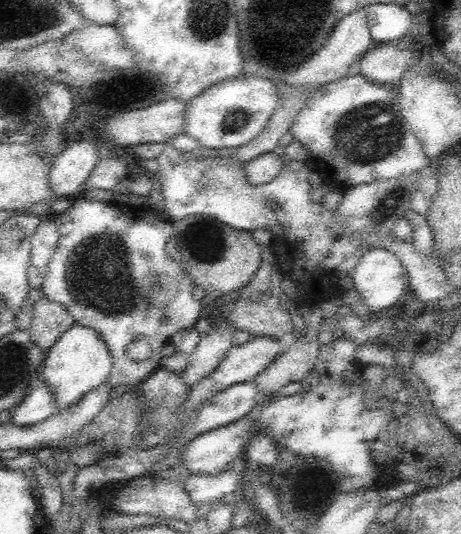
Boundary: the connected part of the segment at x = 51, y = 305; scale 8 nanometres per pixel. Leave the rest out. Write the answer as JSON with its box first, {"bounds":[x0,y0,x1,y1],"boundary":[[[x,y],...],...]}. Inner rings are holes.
{"bounds":[27,297,75,351],"boundary":[[[43,297],[33,305],[27,331],[32,342],[47,351],[74,324],[75,320],[66,308]]]}

